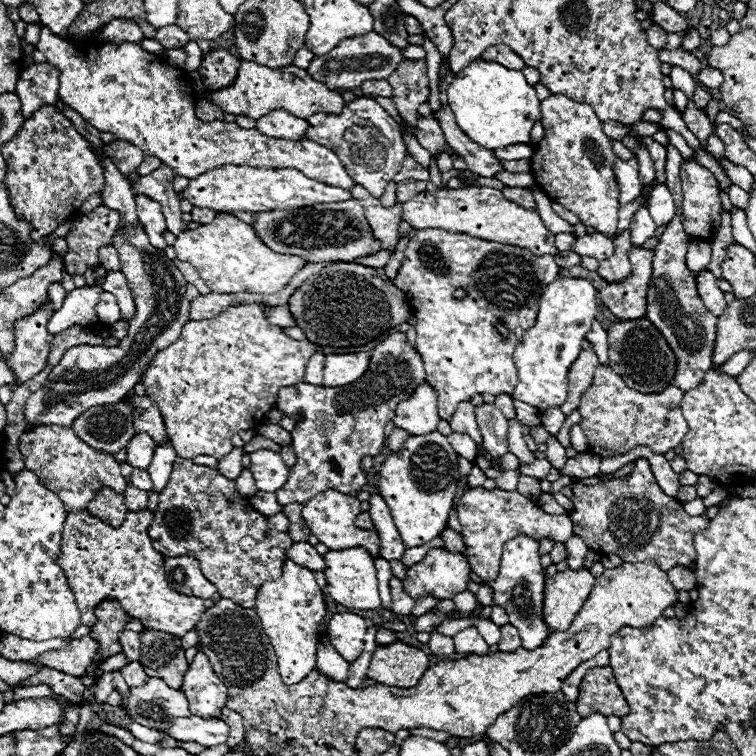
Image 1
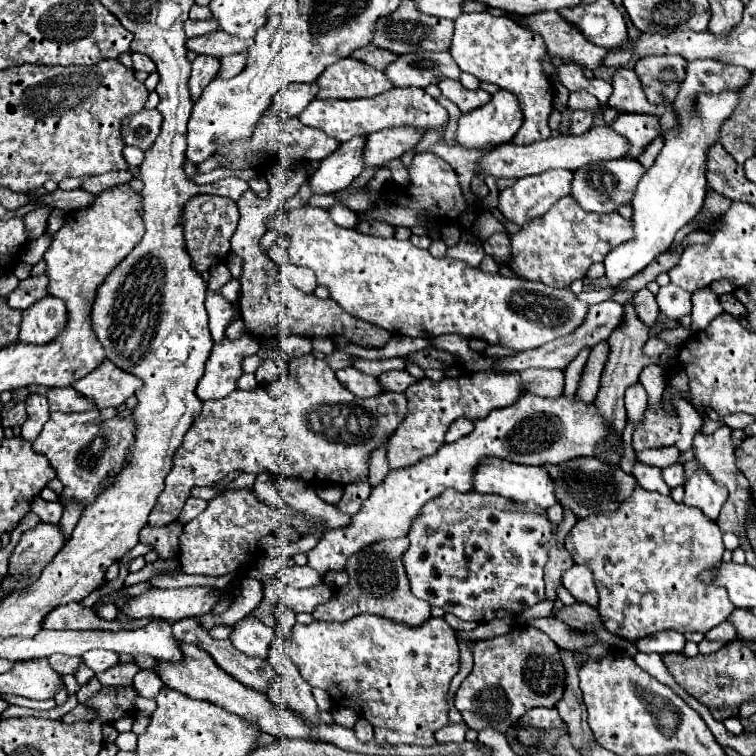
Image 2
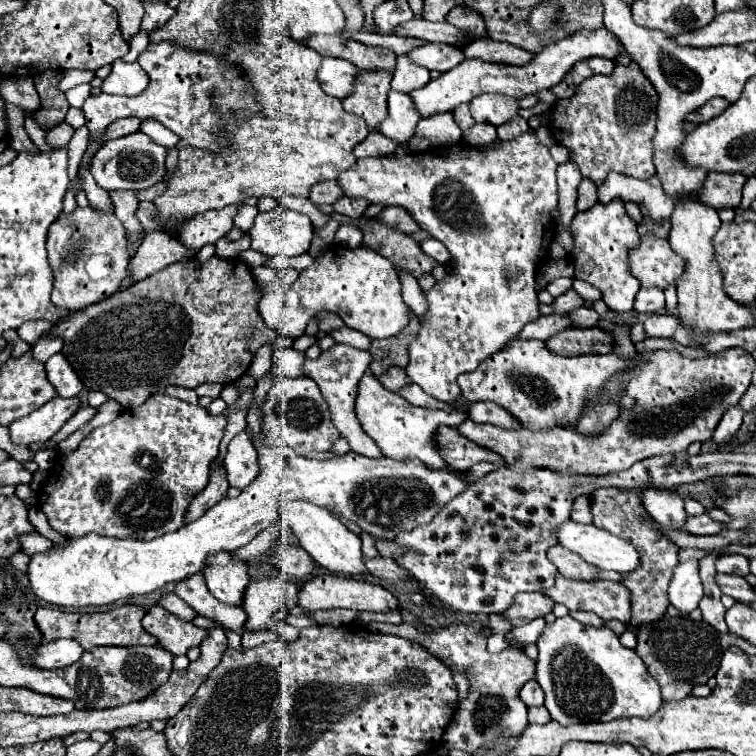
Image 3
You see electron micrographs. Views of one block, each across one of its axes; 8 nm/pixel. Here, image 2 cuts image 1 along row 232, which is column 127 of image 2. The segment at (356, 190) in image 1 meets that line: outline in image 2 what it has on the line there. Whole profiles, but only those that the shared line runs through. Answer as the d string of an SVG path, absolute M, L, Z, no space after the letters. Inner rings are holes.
M106 360L86 378L72 384L72 388L78 394L90 398L98 410L124 404L124 400L130 398L140 386L142 382L136 376L116 368L110 360Z

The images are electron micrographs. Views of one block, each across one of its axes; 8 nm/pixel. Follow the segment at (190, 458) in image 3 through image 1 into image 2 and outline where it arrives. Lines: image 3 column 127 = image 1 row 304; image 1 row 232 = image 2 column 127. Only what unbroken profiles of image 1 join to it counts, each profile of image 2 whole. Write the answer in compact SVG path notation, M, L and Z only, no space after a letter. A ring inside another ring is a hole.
M98 410L88 412L52 412L38 438L32 442L34 452L48 458L56 470L56 478L64 484L64 492L58 494L60 502L92 504L96 496L116 480L116 474L126 466L128 450L136 440L136 424L132 416L102 420Z

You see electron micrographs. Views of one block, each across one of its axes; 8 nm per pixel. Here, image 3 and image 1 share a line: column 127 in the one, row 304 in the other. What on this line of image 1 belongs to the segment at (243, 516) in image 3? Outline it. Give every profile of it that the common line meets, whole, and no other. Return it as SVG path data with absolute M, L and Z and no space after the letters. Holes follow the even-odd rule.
M558 276L542 292L538 306L536 324L526 330L512 356L518 370L518 386L514 390L514 398L544 412L548 408L560 408L566 402L568 372L572 362L576 362L580 356L584 336L590 332L598 314L598 292L584 278Z

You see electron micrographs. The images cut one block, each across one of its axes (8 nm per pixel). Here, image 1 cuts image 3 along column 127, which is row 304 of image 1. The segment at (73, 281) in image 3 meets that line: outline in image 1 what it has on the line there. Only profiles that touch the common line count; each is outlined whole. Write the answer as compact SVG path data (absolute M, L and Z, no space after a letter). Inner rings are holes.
M238 304L226 308L222 314L210 320L190 320L184 324L182 336L168 348L160 350L148 370L142 376L146 396L156 400L168 438L180 458L196 458L198 454L212 456L216 460L232 452L232 434L238 430L254 428L254 422L262 422L278 400L278 390L300 384L304 378L306 364L314 354L316 346L308 340L294 340L286 336L284 328L274 326L266 320L266 304Z

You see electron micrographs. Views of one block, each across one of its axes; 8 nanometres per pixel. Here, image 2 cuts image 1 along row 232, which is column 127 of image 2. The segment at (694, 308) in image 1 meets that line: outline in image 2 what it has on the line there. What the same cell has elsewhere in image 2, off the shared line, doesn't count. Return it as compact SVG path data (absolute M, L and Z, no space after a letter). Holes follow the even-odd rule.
M120 662L120 664L108 668L108 672L100 672L100 674L96 674L96 678L100 680L102 686L108 686L108 688L130 686L138 670L140 670L140 668L138 668L136 664L124 664L124 662Z

